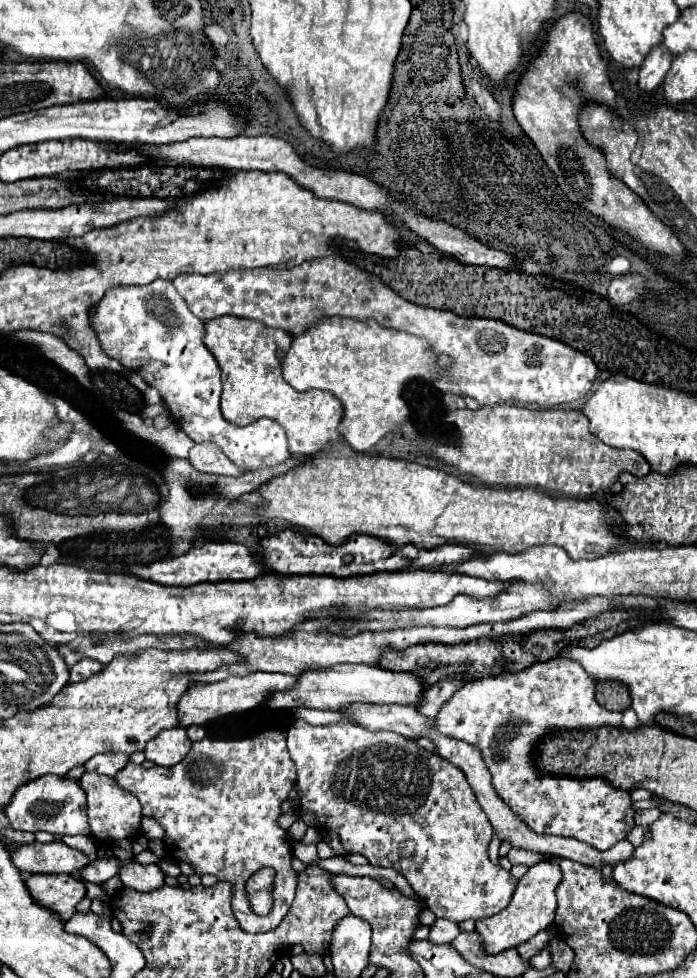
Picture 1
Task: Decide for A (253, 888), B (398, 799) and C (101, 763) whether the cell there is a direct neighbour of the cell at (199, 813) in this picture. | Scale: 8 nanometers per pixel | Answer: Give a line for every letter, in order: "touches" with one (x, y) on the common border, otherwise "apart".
A: touches (270, 890)
B: touches (290, 758)
C: touches (121, 769)

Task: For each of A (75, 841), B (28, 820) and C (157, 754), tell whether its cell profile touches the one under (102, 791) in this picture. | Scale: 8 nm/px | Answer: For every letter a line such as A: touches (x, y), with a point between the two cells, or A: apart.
A: touches (92, 840)
B: touches (87, 806)
C: apart

